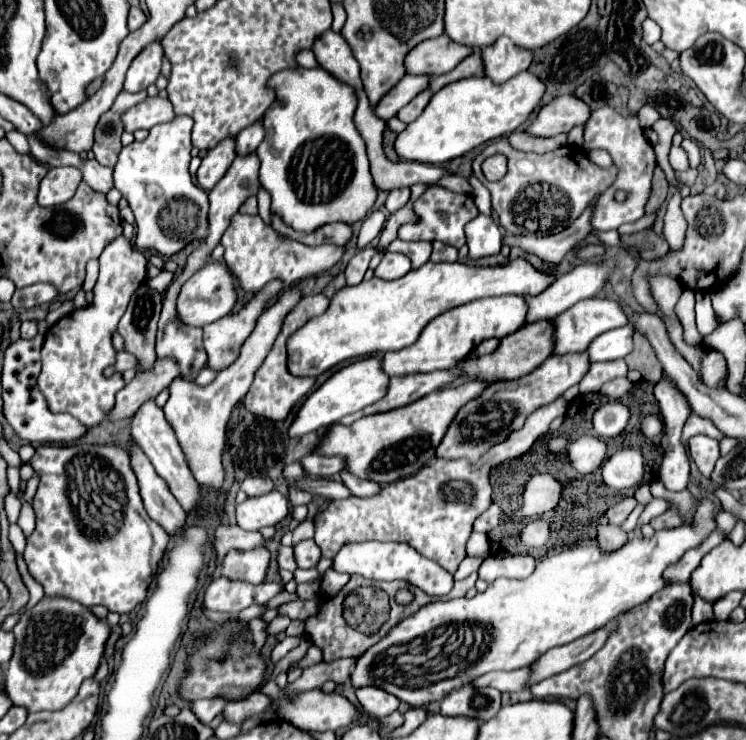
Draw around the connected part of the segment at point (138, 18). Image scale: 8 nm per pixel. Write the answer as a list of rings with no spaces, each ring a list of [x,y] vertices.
[[[138,6],[130,8],[130,14],[128,14],[128,28],[130,28],[130,30],[138,30],[144,22],[146,22],[146,14],[142,12],[142,8],[138,8]]]

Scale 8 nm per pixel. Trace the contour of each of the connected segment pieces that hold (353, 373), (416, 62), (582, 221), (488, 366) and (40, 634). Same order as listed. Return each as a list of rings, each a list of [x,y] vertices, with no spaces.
[[[364,358],[364,360],[352,362],[352,364],[344,366],[344,368],[340,368],[316,392],[312,392],[304,400],[304,404],[300,406],[300,410],[296,412],[296,416],[294,416],[294,420],[292,420],[290,428],[288,428],[288,436],[298,438],[298,436],[304,436],[308,432],[326,428],[328,424],[340,422],[344,416],[374,404],[376,400],[380,400],[386,394],[388,380],[390,378],[380,368],[380,358]]]
[[[440,34],[438,38],[424,40],[412,48],[412,52],[404,58],[404,68],[408,68],[406,74],[414,76],[438,76],[450,72],[470,52],[472,50],[468,46],[456,44],[446,34]]]
[[[598,196],[590,202],[590,206],[580,214],[578,220],[574,220],[566,230],[554,236],[536,238],[536,236],[504,236],[504,244],[518,246],[530,254],[540,256],[542,260],[548,260],[552,264],[558,264],[568,252],[582,246],[586,236],[592,232],[592,208],[596,206]]]
[[[540,320],[540,322],[524,324],[510,336],[504,336],[496,352],[490,352],[488,356],[480,356],[480,358],[468,356],[460,364],[456,364],[456,368],[464,368],[464,378],[476,378],[480,382],[492,384],[496,380],[514,380],[518,376],[532,372],[532,368],[542,364],[550,354],[552,354],[552,324]]]
[[[44,596],[20,616],[12,632],[16,634],[16,644],[6,670],[6,694],[16,706],[38,712],[64,708],[76,696],[80,684],[96,674],[112,626],[108,620],[96,618],[88,606],[76,600]]]

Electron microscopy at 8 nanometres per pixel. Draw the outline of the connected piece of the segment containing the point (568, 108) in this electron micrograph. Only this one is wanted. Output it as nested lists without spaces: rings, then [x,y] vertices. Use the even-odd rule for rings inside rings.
[[[558,96],[540,108],[532,124],[524,130],[530,136],[550,138],[560,132],[570,132],[574,126],[584,124],[590,118],[590,108],[576,96]]]

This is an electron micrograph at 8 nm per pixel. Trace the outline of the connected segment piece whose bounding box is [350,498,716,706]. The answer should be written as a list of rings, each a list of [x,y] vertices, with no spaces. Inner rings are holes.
[[[702,498],[688,524],[656,530],[652,538],[634,536],[616,552],[604,552],[598,544],[550,550],[536,562],[532,576],[524,580],[500,578],[470,600],[438,600],[420,608],[358,658],[350,678],[352,686],[374,684],[410,706],[426,706],[486,672],[530,666],[546,650],[586,636],[622,612],[646,602],[668,584],[664,570],[676,564],[686,550],[698,548],[714,530],[716,504]],[[476,622],[492,628],[488,650],[478,644]]]

